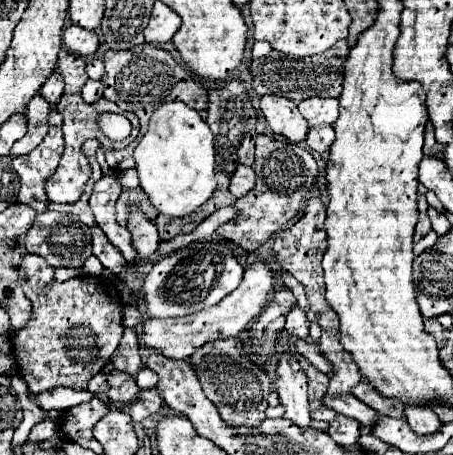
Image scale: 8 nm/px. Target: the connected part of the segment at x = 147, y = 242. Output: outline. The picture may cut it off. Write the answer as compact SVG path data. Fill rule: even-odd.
M135 205L131 207L131 219L129 219L127 229L133 235L133 245L141 259L147 259L157 251L157 245L159 245L157 227L151 221L147 221Z

